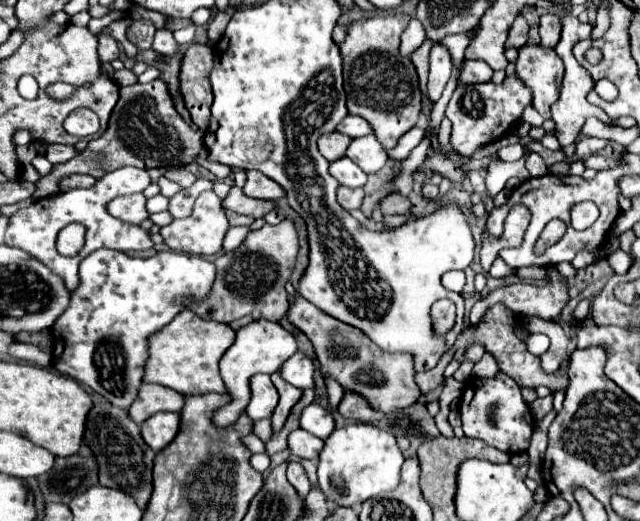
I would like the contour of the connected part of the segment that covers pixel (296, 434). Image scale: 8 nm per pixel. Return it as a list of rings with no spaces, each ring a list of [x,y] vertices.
[[[297,429],[289,435],[287,439],[289,443],[289,453],[297,455],[301,459],[317,459],[321,449],[323,449],[323,441],[303,429]]]

